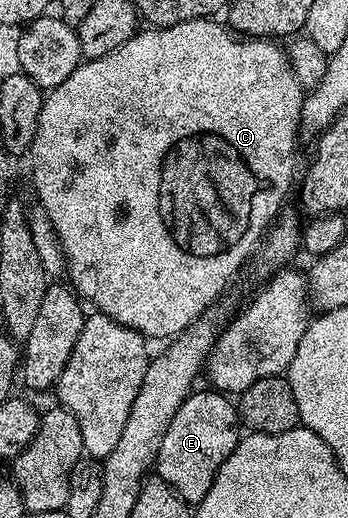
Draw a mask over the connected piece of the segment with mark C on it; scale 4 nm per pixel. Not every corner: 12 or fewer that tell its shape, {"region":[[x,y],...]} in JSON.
{"region":[[146,27],[41,102],[68,283],[146,338],[286,207],[286,49]]}

